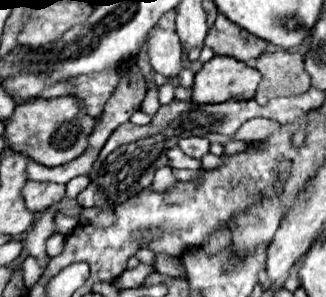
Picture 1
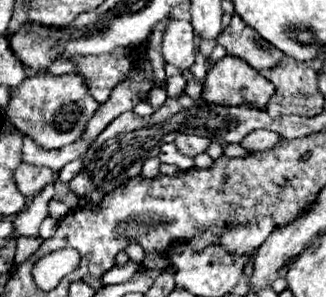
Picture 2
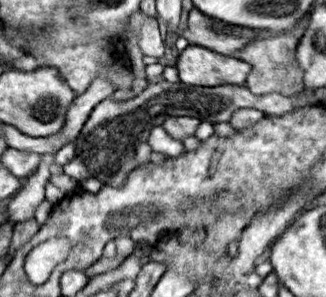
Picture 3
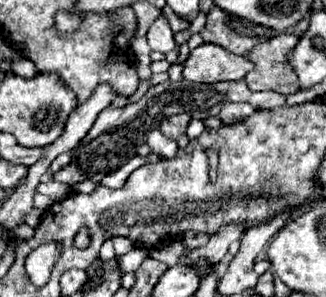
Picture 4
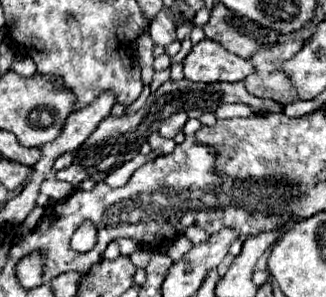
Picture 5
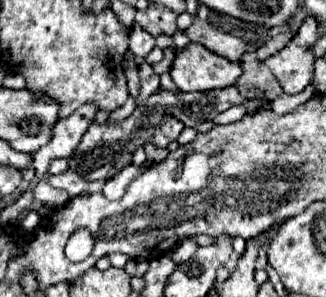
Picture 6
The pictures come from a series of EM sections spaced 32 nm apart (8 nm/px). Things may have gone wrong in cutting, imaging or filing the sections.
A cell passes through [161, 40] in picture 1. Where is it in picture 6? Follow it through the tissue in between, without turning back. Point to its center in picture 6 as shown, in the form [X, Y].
[141, 42]

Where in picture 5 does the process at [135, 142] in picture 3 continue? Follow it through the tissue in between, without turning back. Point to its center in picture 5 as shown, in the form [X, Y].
[109, 149]

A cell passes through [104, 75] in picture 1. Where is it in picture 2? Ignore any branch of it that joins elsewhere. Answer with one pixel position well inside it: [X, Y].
[104, 72]

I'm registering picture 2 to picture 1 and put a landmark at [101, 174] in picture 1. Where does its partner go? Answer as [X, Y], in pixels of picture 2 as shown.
[94, 160]

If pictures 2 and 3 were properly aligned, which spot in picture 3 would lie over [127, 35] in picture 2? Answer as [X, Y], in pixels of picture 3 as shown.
[104, 29]

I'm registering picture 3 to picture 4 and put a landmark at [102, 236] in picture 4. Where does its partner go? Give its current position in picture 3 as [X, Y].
[105, 238]

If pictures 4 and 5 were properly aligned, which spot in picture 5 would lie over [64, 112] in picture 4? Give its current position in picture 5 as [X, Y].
[63, 112]

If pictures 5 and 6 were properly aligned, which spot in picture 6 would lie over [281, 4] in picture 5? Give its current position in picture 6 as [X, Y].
[265, 1]

